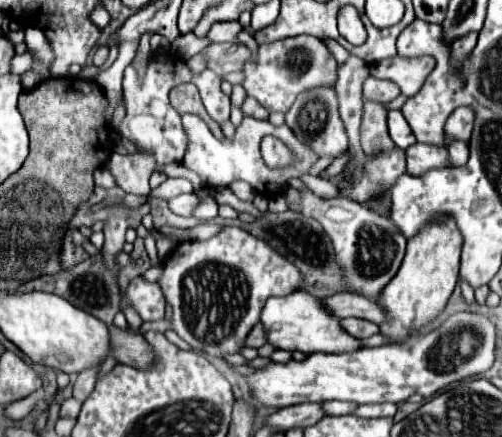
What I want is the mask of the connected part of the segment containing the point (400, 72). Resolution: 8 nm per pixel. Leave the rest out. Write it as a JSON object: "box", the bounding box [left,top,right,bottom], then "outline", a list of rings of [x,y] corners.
{"box":[370,58,434,98],"outline":[[[394,58],[392,62],[378,62],[370,66],[370,76],[380,80],[390,80],[400,88],[400,94],[412,98],[420,86],[424,84],[426,76],[434,68],[434,58]]]}

